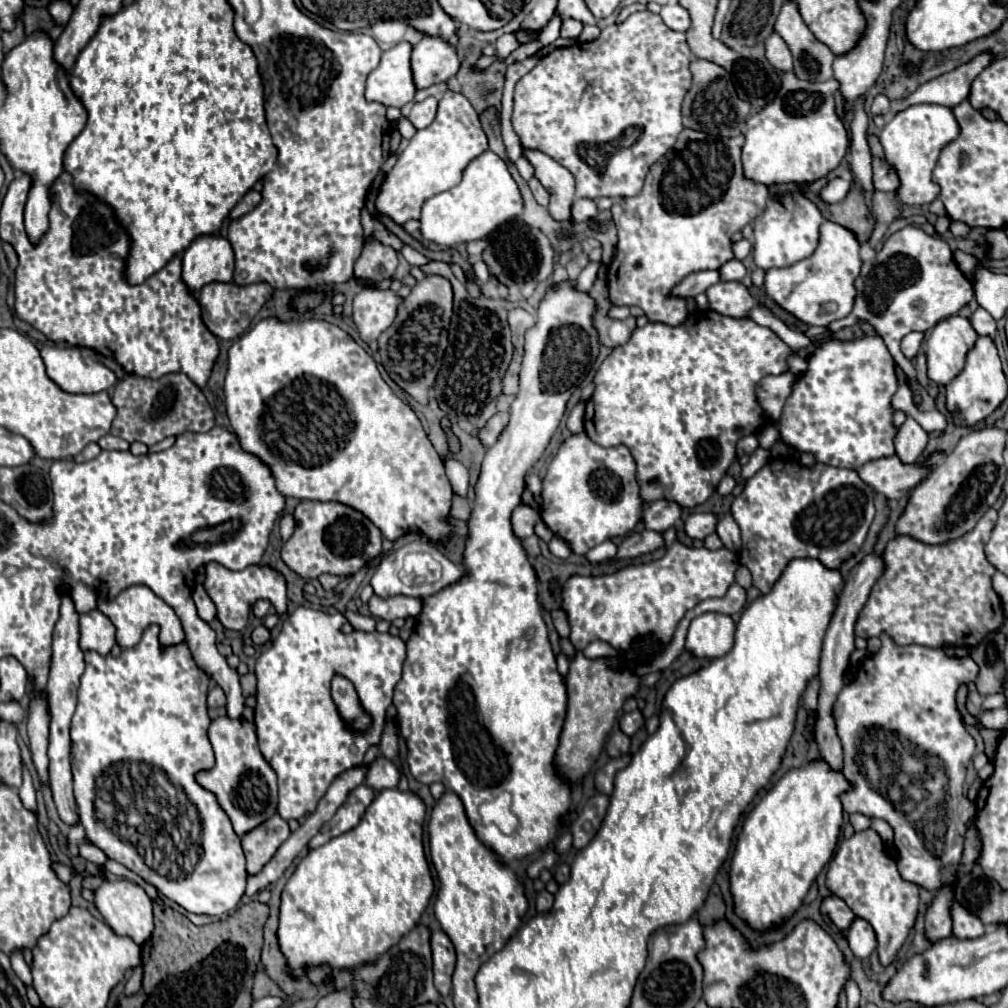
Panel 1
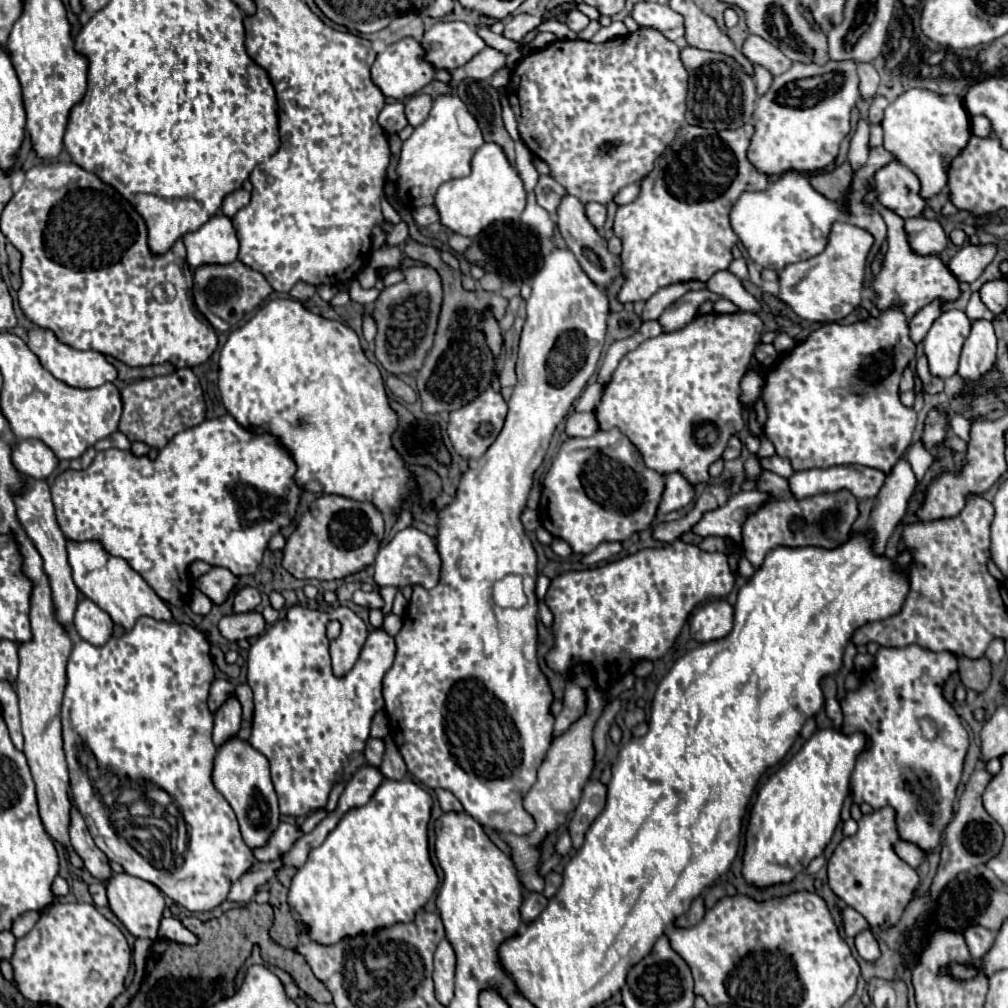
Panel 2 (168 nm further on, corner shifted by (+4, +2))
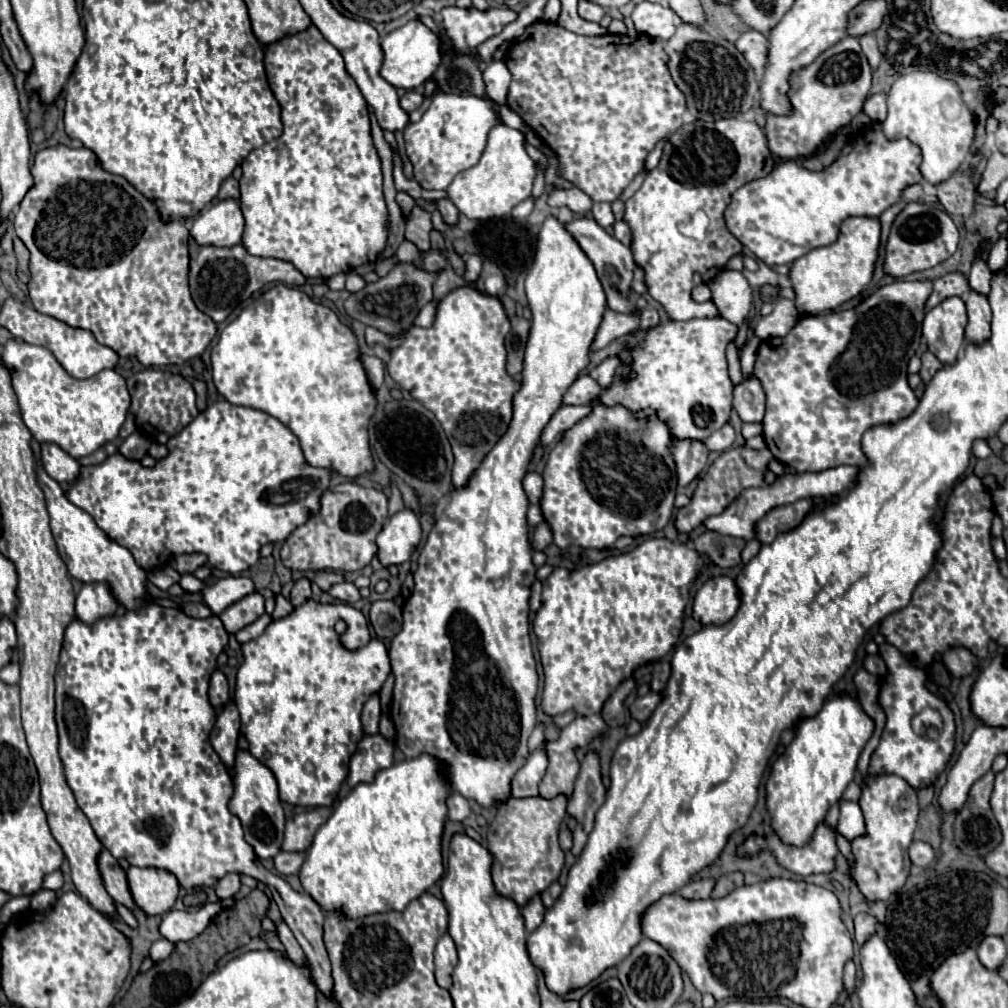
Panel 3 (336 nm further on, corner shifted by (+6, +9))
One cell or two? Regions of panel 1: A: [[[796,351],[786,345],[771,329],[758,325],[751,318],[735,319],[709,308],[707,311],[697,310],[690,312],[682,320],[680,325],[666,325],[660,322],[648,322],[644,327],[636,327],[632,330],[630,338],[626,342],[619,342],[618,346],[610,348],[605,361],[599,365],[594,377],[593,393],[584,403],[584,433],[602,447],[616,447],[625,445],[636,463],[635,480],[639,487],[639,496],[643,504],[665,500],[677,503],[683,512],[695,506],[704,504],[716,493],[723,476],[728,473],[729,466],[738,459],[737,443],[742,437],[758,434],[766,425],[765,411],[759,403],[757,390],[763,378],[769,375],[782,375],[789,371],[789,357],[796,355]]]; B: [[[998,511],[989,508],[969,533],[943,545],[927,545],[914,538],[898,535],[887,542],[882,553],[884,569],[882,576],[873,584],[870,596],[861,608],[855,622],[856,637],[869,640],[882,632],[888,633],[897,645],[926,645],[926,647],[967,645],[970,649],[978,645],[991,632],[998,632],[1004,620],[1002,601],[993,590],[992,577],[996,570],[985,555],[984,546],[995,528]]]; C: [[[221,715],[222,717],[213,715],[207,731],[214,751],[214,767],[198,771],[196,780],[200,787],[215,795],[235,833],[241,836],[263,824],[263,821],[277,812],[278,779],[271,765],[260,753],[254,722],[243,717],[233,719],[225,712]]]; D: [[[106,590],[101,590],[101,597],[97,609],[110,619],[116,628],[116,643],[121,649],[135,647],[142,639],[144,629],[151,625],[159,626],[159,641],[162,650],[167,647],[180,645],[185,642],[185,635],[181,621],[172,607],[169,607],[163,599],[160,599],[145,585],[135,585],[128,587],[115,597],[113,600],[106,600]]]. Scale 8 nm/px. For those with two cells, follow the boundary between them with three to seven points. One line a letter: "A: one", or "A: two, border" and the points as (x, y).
A: one
B: one
C: one
D: one

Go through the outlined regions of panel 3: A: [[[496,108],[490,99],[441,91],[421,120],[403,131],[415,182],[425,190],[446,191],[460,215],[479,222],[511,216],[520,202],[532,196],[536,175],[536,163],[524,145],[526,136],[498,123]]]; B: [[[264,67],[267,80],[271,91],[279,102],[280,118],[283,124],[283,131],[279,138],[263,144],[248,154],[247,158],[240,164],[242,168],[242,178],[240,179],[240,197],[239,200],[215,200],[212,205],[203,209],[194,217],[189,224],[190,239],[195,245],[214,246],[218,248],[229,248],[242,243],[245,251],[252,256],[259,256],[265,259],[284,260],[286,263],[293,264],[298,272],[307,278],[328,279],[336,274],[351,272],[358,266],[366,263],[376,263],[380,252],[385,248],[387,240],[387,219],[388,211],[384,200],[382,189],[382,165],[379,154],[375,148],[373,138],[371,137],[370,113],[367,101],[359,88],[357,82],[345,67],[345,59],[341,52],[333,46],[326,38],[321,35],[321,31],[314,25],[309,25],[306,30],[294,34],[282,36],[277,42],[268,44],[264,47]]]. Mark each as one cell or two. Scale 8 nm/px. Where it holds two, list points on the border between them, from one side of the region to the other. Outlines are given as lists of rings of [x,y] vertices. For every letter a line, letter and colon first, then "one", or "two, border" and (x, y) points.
A: two, border (497, 122), (488, 132), (478, 160), (471, 167), (463, 169), (448, 184), (446, 190)
B: two, border (238, 200), (243, 217), (241, 242)

